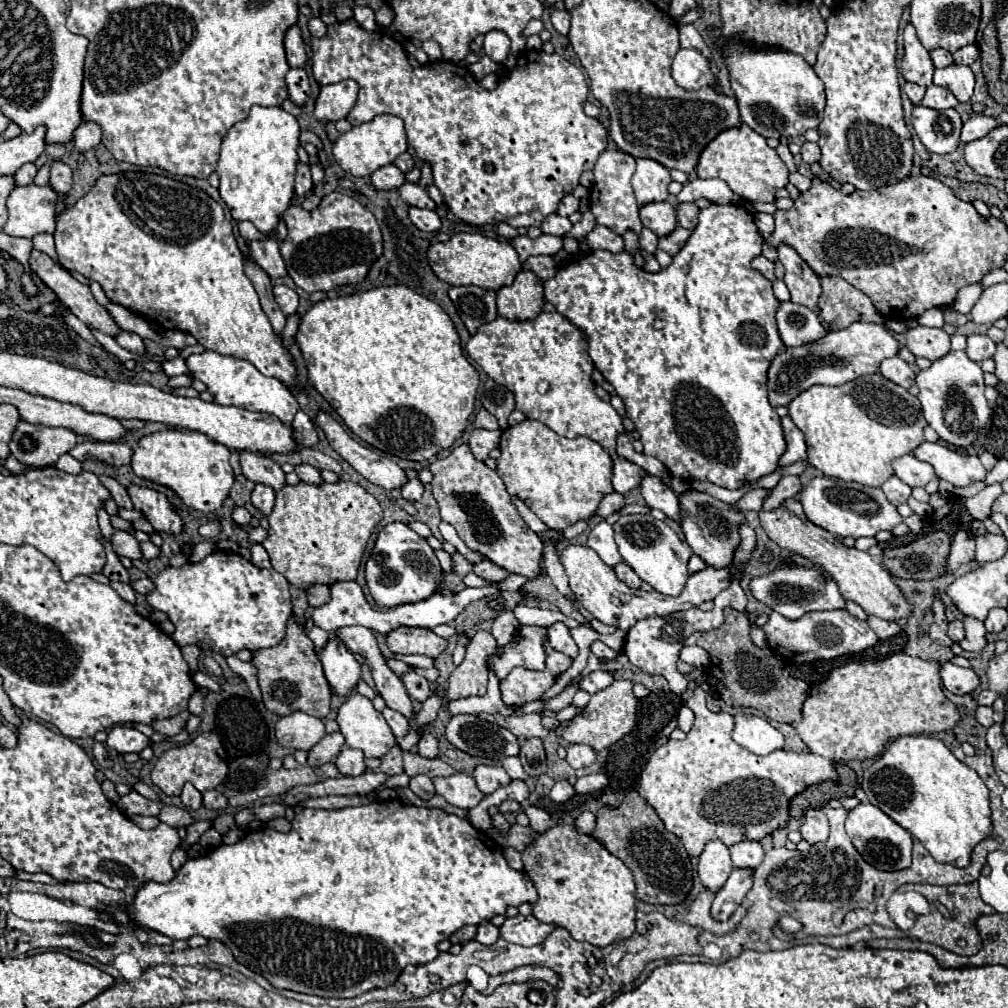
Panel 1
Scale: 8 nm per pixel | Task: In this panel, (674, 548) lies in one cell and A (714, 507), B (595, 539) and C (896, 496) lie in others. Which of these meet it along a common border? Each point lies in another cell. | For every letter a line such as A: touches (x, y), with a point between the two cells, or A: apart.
A: touches (687, 543)
B: touches (616, 544)
C: apart

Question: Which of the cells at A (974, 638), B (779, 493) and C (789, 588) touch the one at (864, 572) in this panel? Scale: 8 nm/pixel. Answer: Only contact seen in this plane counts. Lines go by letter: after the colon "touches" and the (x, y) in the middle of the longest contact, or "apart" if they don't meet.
A: apart
B: touches (773, 509)
C: touches (825, 573)

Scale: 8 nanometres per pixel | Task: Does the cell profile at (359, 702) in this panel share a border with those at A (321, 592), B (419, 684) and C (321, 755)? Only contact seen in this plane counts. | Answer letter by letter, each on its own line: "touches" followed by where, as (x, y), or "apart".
A: apart
B: apart
C: touches (343, 737)

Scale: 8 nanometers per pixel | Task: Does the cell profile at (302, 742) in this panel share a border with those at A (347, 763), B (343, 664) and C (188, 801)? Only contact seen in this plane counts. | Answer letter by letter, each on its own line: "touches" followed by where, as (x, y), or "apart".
A: apart
B: apart
C: apart

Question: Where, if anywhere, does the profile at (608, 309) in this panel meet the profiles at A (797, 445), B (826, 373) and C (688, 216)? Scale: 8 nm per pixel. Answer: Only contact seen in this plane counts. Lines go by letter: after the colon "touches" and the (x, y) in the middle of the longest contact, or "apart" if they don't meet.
A: touches (784, 441)
B: touches (766, 378)
C: touches (697, 220)

